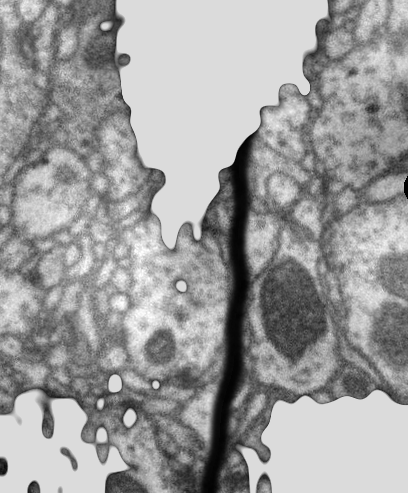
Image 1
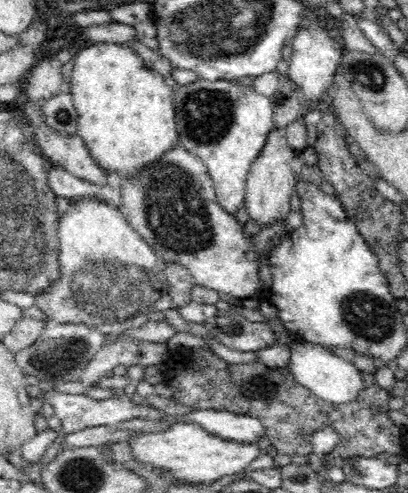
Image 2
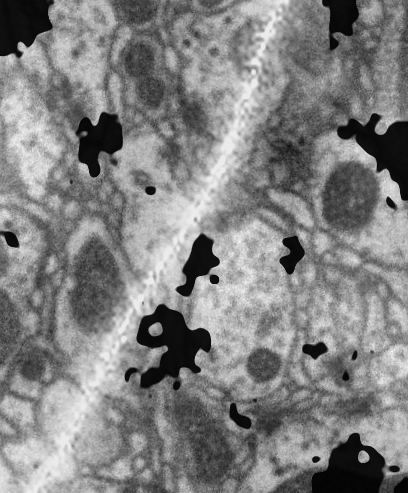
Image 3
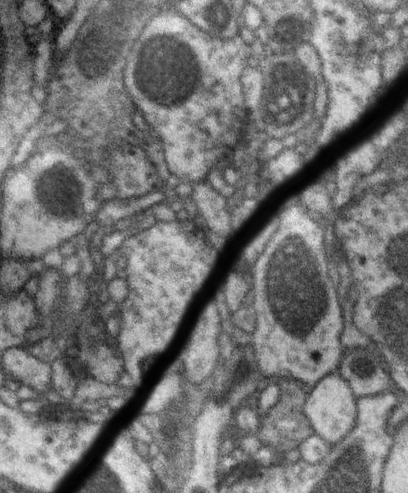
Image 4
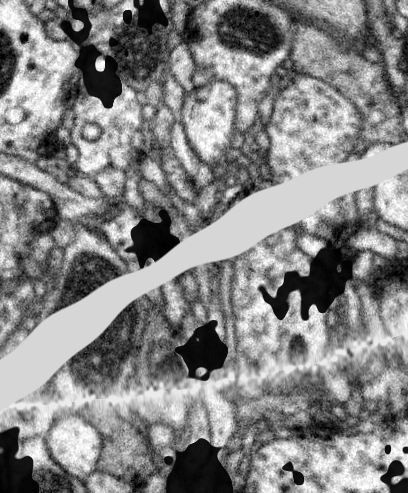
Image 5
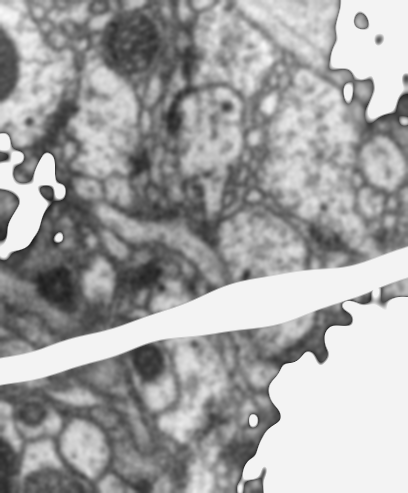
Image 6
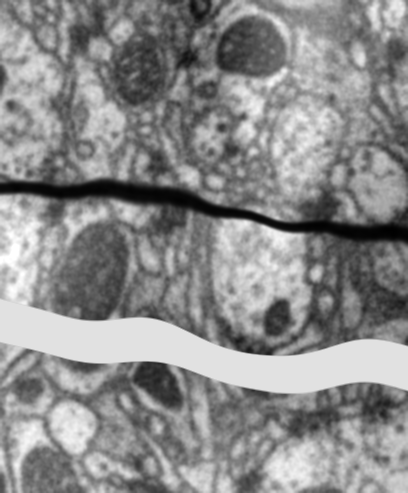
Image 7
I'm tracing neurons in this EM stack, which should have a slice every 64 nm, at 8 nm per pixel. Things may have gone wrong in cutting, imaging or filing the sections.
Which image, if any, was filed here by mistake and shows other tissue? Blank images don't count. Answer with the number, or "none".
2

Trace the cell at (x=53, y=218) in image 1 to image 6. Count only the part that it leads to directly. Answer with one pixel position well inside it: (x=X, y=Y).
(x=381, y=163)

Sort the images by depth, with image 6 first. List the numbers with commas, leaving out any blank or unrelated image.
6, 5, 7, 1, 4, 3

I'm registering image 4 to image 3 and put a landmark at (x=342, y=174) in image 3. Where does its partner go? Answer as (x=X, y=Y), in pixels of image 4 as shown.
(x=71, y=174)

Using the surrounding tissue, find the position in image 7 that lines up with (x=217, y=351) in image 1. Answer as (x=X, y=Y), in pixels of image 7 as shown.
(x=217, y=326)

